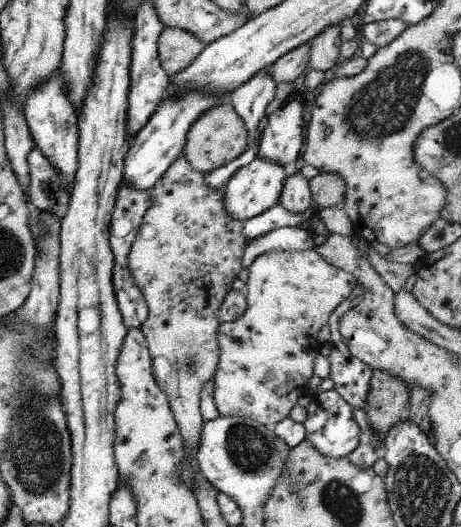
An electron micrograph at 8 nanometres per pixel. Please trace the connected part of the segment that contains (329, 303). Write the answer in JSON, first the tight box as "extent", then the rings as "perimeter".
{"extent":[214,251,356,428],"perimeter":[[[267,251],[248,267],[247,308],[232,322],[221,323],[221,369],[214,377],[214,402],[220,416],[244,417],[270,428],[283,421],[299,397],[309,395],[307,383],[315,372],[317,333],[325,327],[337,305],[356,289],[356,276],[337,269],[313,251]]]}

